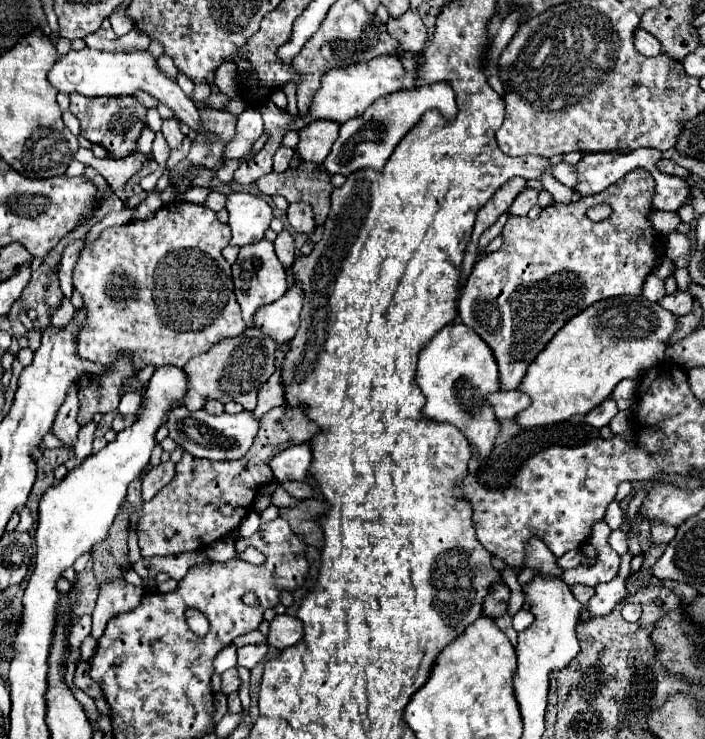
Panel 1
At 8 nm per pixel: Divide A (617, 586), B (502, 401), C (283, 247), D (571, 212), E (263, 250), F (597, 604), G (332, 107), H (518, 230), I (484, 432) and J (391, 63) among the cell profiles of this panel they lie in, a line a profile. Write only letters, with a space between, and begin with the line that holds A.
A F
B
C
D H
E
G J
I

